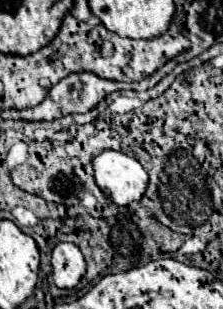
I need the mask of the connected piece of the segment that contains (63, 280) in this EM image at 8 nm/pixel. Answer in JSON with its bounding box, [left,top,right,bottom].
[51,243,85,289]

